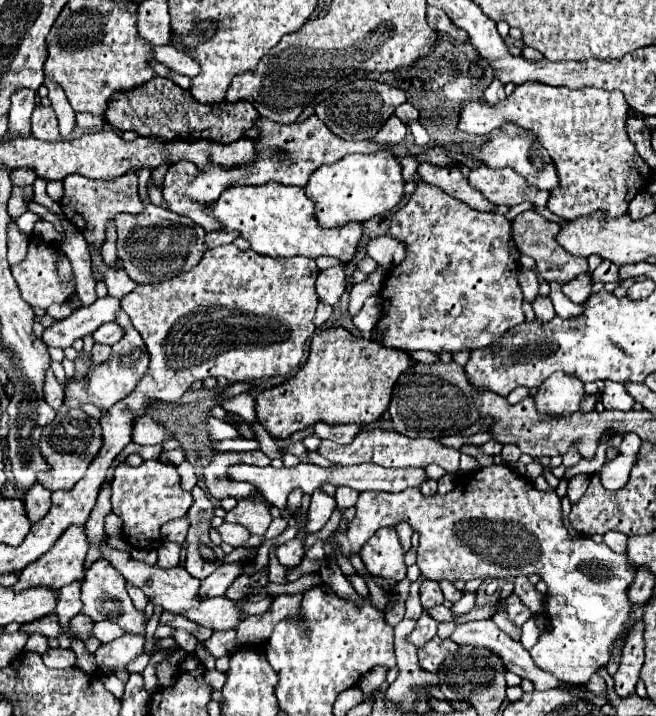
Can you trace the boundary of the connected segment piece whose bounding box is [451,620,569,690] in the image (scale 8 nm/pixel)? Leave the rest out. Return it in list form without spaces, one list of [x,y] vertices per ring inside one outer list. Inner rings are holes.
[[[479,620],[479,622],[465,622],[465,624],[459,624],[457,630],[453,632],[451,640],[457,642],[457,644],[461,644],[461,646],[471,644],[471,646],[485,648],[485,650],[497,654],[497,656],[503,660],[503,664],[505,664],[505,668],[507,668],[509,672],[515,672],[515,674],[521,676],[521,678],[529,678],[529,680],[535,684],[535,690],[549,690],[549,688],[557,688],[557,686],[569,688],[569,684],[557,680],[555,676],[549,676],[547,672],[541,672],[541,668],[533,666],[533,660],[531,660],[529,652],[521,646],[521,642],[517,642],[517,640],[513,640],[511,636],[507,636],[505,632],[501,632],[501,630],[495,626],[493,620]]]

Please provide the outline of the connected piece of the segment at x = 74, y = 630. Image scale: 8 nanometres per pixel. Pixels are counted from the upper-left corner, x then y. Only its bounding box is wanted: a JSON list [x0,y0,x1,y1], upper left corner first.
[71,614,93,640]

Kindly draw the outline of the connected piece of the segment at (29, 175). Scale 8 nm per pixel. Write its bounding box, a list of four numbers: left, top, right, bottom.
[11,168,37,186]

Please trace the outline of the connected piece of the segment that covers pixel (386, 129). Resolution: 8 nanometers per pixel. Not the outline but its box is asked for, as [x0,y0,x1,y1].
[375,116,407,144]

